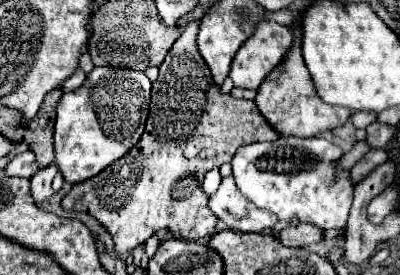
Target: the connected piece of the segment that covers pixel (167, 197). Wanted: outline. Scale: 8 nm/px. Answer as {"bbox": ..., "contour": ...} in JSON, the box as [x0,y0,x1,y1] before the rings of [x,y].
{"bbox":[63,20,279,254],"contour":[[[193,20],[179,36],[179,40],[173,44],[163,64],[159,66],[159,78],[153,82],[153,92],[151,92],[151,110],[147,118],[147,128],[139,144],[133,146],[129,154],[113,162],[95,178],[75,184],[63,198],[63,208],[89,212],[91,216],[95,216],[113,234],[115,250],[119,254],[131,252],[135,246],[145,244],[145,240],[161,228],[167,228],[175,238],[185,238],[185,240],[201,240],[211,236],[217,226],[217,216],[207,206],[209,196],[203,192],[205,174],[229,162],[231,156],[235,156],[237,148],[245,144],[265,142],[265,140],[273,142],[279,138],[279,134],[263,120],[263,114],[259,112],[253,100],[237,100],[231,94],[223,94],[219,86],[215,86],[211,70],[207,68],[205,60],[199,56],[197,32],[199,32],[199,20]]]}

